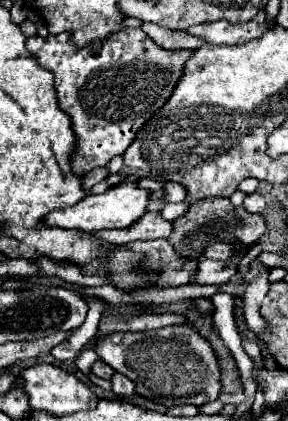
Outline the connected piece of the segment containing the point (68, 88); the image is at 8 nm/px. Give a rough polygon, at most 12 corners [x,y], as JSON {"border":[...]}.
{"border":[[140,27],[76,47],[32,35],[84,175],[128,149],[190,49]]}

